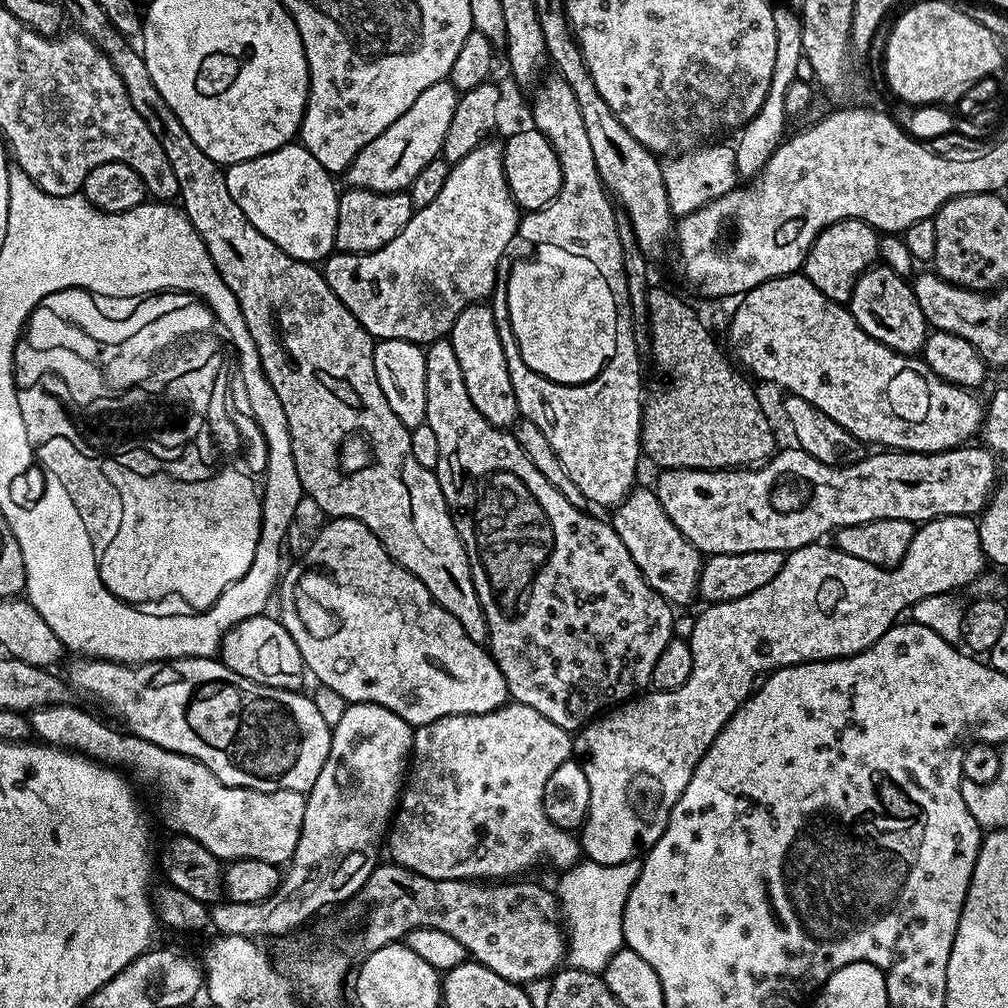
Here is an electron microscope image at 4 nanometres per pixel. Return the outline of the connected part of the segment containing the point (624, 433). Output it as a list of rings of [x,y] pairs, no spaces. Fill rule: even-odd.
[[[632,324],[616,328],[616,344],[612,344],[612,356],[608,356],[608,360],[600,360],[600,368],[596,368],[592,376],[584,376],[584,380],[554,382],[553,379],[544,379],[542,374],[526,366],[526,361],[520,357],[520,351],[515,346],[509,347],[507,354],[508,369],[512,375],[512,384],[519,392],[518,399],[523,419],[534,422],[534,426],[538,426],[538,430],[546,434],[546,442],[554,446],[554,454],[558,454],[558,462],[562,462],[570,482],[578,486],[578,490],[589,505],[601,504],[608,510],[621,504],[637,483],[636,463],[642,460],[642,449],[639,439],[636,439],[640,434],[642,415],[642,392],[640,394],[642,352],[636,347]]]

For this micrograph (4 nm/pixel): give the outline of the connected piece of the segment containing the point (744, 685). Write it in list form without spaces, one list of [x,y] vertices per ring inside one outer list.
[[[943,516],[942,518],[923,521],[917,527],[914,538],[910,540],[910,546],[906,550],[902,562],[898,562],[895,568],[879,568],[870,562],[862,562],[862,558],[854,558],[854,554],[846,554],[843,550],[828,542],[807,544],[787,553],[778,574],[775,574],[774,578],[762,586],[761,589],[754,590],[748,596],[738,597],[737,600],[731,600],[730,602],[708,604],[705,607],[705,612],[695,617],[693,634],[687,639],[690,650],[694,654],[694,670],[690,670],[690,678],[686,678],[686,682],[682,682],[682,686],[678,686],[669,692],[645,691],[643,694],[626,700],[623,704],[603,713],[599,718],[585,724],[575,733],[574,756],[575,759],[580,761],[582,770],[586,770],[586,782],[590,782],[590,810],[588,811],[588,817],[584,819],[584,827],[579,829],[578,832],[583,855],[591,863],[601,864],[602,866],[625,864],[627,860],[643,857],[648,849],[654,846],[654,842],[658,842],[658,838],[662,838],[662,834],[666,830],[666,822],[670,818],[670,810],[674,810],[678,798],[682,798],[682,790],[686,790],[686,782],[690,782],[702,754],[706,754],[706,750],[710,750],[714,738],[718,738],[718,734],[724,728],[724,723],[752,695],[754,691],[752,679],[755,676],[761,675],[760,677],[763,677],[765,674],[775,672],[777,668],[789,668],[795,664],[809,664],[815,660],[841,660],[844,656],[858,654],[862,650],[874,646],[874,642],[878,642],[878,638],[882,638],[882,634],[886,634],[886,630],[890,630],[892,625],[903,617],[900,615],[903,612],[905,615],[913,604],[922,602],[922,598],[946,596],[955,593],[957,591],[955,588],[964,588],[967,584],[968,587],[975,585],[978,577],[985,571],[984,566],[986,567],[986,559],[983,546],[980,544],[977,525],[977,521],[971,516]]]

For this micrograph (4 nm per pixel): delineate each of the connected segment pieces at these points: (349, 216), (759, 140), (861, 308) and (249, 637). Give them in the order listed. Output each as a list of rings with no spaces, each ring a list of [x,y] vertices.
[[[348,188],[339,193],[336,248],[342,252],[376,252],[384,248],[410,222],[414,211],[407,191],[375,192]]]
[[[776,4],[774,14],[774,78],[770,78],[770,90],[766,94],[766,102],[762,102],[762,110],[750,118],[750,122],[739,129],[734,147],[737,154],[737,174],[740,178],[751,178],[758,175],[776,153],[776,148],[785,139],[784,123],[789,119],[786,114],[786,86],[794,82],[798,74],[798,62],[804,58],[802,46],[802,22],[800,13],[788,4]]]
[[[873,266],[860,275],[852,291],[850,311],[858,326],[862,326],[870,338],[882,342],[882,346],[909,358],[923,353],[930,331],[928,323],[918,307],[918,298],[914,298],[911,283],[890,268]]]
[[[268,615],[251,616],[234,625],[220,641],[219,659],[230,670],[242,674],[242,678],[250,678],[250,682],[287,692],[299,692],[305,687],[306,677],[302,654],[294,638],[290,638],[286,626],[282,626],[275,615]]]

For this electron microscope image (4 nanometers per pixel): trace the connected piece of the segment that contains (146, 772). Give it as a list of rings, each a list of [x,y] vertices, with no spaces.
[[[69,702],[35,708],[30,713],[35,739],[123,770],[133,781],[153,784],[164,799],[164,816],[169,826],[176,828],[172,830],[194,838],[222,862],[262,858],[262,862],[277,866],[289,863],[302,834],[305,793],[294,790],[263,792],[226,786],[202,762],[162,750],[162,746],[154,746],[154,742],[146,742],[119,727],[111,728],[86,709],[74,705]]]

